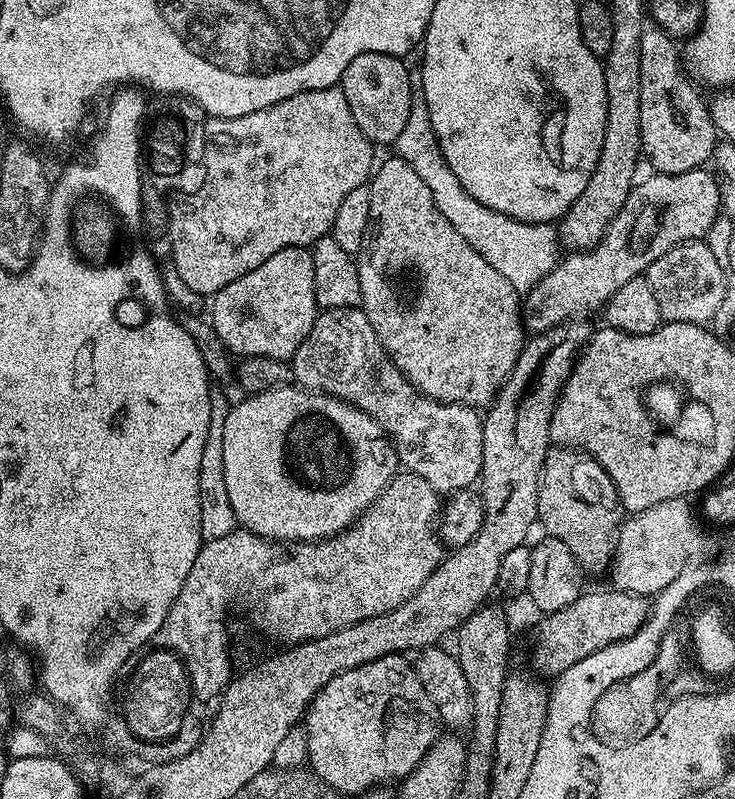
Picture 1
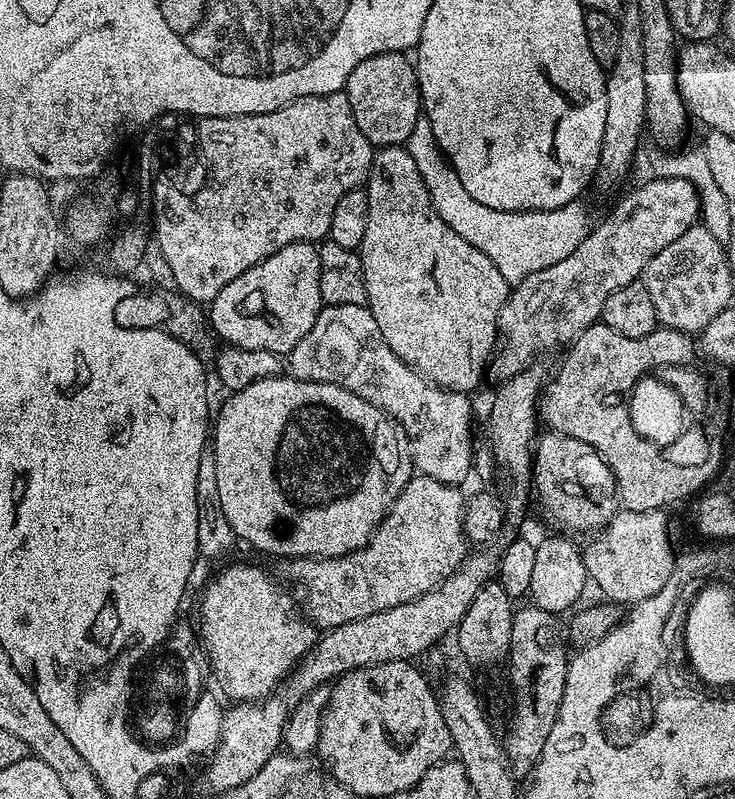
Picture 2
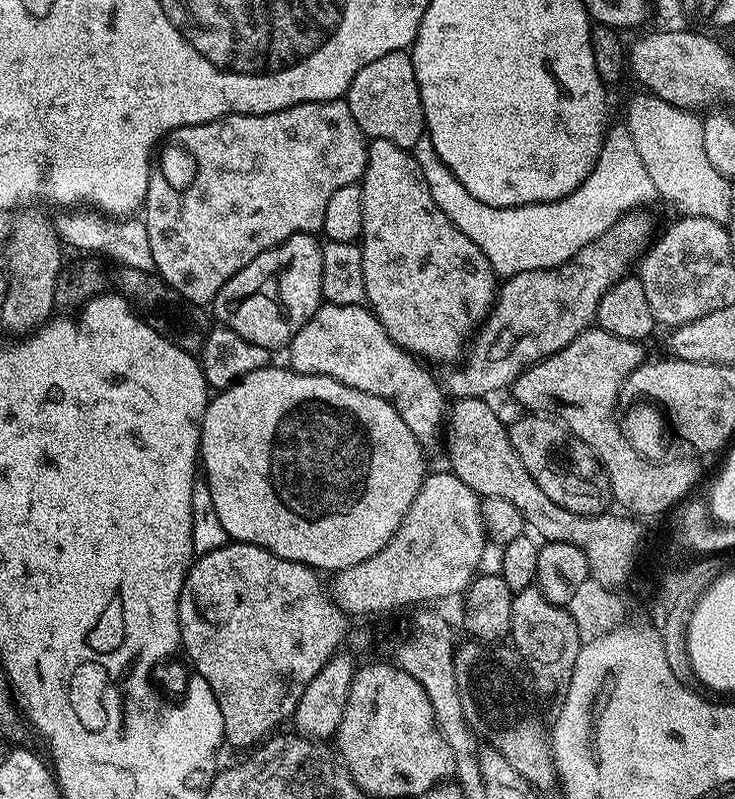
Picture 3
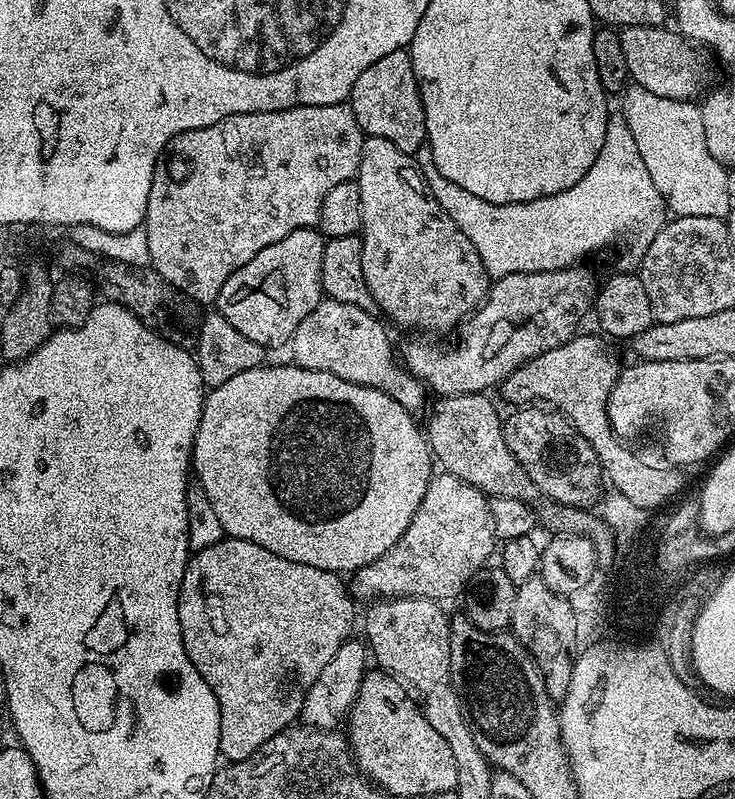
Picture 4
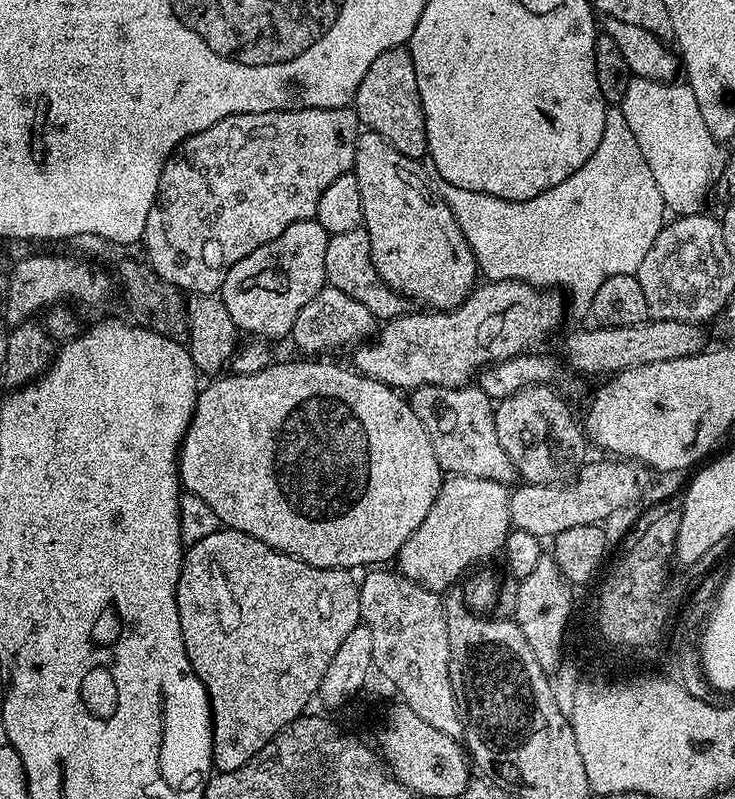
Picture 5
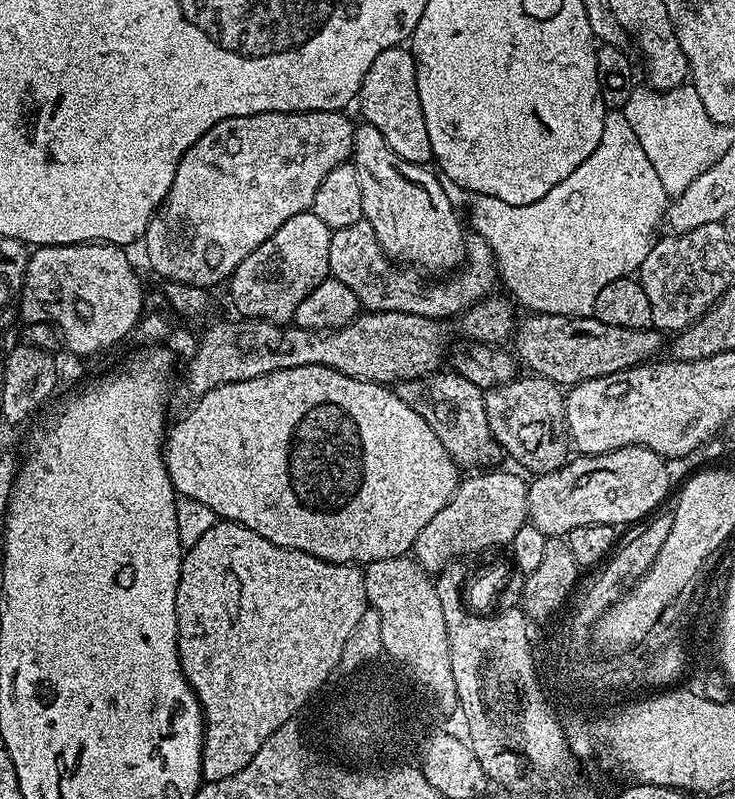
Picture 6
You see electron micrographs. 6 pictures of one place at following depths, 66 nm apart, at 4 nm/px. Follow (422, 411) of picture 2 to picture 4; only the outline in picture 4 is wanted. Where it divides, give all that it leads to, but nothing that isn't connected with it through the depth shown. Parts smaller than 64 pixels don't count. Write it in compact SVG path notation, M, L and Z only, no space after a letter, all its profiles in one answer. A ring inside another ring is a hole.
M321 299L319 306L298 322L298 330L294 330L290 341L291 359L297 368L329 372L346 378L346 382L377 388L390 394L404 408L417 410L424 404L426 385L399 363L392 364L392 340L368 311L367 307Z

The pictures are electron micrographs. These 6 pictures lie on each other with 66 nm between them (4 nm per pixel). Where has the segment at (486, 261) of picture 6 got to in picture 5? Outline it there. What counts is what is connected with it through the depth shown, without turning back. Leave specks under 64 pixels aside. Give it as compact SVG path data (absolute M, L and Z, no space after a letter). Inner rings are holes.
M362 226L354 230L346 230L346 234L329 236L326 246L326 284L329 288L342 290L342 294L350 294L354 302L362 302L366 310L375 316L377 321L387 322L395 320L397 316L405 315L410 304L399 292L395 292L374 270L374 262L370 254L370 238Z

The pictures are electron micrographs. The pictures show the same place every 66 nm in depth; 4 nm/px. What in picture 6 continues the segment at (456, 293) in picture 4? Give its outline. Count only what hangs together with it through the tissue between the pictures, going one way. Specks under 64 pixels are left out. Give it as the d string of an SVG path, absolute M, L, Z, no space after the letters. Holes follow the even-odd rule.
M367 122L356 124L350 162L356 167L358 186L362 186L364 219L370 222L370 226L374 226L374 234L389 260L404 266L415 266L425 273L428 271L428 274L448 274L464 263L466 228L462 220L460 225L460 220L456 217L457 209L450 198L446 198L444 185L435 171L398 158L398 154L394 154L394 150L386 146L386 138L382 138L382 134L378 134L378 130L374 130L374 126Z

